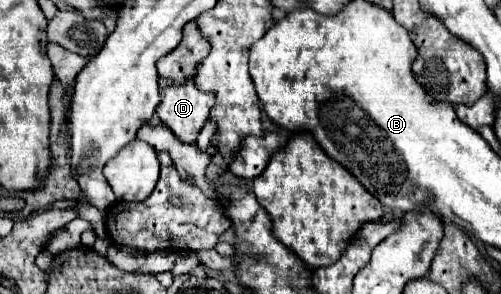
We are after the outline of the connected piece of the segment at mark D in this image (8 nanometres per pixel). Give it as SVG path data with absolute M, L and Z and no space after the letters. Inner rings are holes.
M192 78L184 84L172 84L162 88L162 100L158 104L158 116L182 142L194 144L202 130L210 110L214 106L212 92L200 92Z

